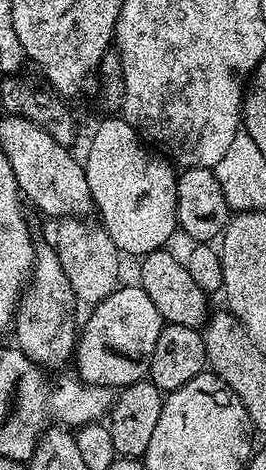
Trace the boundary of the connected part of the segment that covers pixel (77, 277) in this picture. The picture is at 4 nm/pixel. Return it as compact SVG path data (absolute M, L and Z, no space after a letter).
M88 218L63 219L56 224L57 243L55 250L59 261L63 265L63 273L71 283L77 303L96 305L108 297L119 286L117 278L121 275L122 256L116 249L114 241L105 232L101 225L90 221Z

